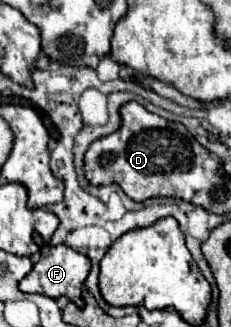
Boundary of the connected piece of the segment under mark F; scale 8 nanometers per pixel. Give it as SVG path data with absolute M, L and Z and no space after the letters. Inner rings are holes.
M44 245L40 249L38 263L20 281L20 291L24 291L24 293L42 293L42 295L48 295L52 299L58 299L58 297L64 295L72 303L80 303L82 301L82 285L88 277L88 271L90 271L90 259L86 255L70 249L68 245Z

